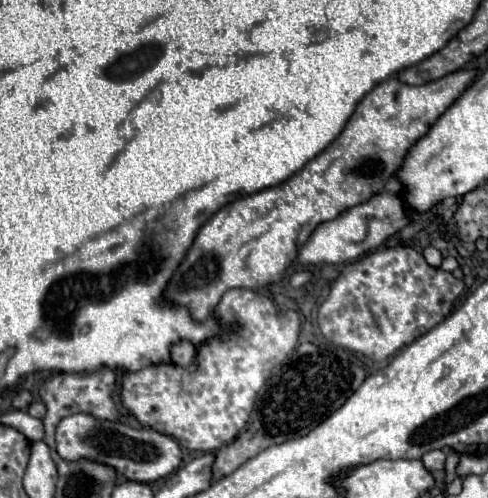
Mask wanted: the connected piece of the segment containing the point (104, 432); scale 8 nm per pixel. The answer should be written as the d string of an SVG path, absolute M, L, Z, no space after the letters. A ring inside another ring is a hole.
M73 414L59 422L59 456L67 462L77 462L89 458L113 466L127 480L135 482L155 482L169 476L181 464L181 448L171 436L151 432L149 436L127 436L121 430L121 422L97 420L91 414Z

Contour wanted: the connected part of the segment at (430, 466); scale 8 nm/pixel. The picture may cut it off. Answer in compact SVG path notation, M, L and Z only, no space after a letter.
M431 450L423 456L423 464L429 472L441 472L445 470L445 452L441 450Z

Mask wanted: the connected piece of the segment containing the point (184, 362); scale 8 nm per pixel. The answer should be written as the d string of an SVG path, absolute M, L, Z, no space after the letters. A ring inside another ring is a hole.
M181 340L181 342L173 344L173 348L171 348L171 360L179 366L189 366L193 356L195 356L195 346L187 340Z

